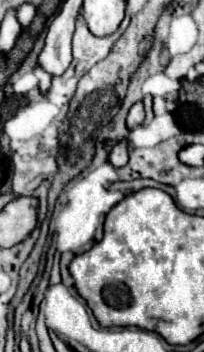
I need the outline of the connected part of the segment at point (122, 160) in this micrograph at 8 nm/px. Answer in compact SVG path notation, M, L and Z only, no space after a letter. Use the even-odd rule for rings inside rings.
M124 140L124 142L118 142L118 144L112 148L108 160L110 160L110 164L112 164L114 168L122 168L122 166L128 162L128 148L126 148L126 140Z

